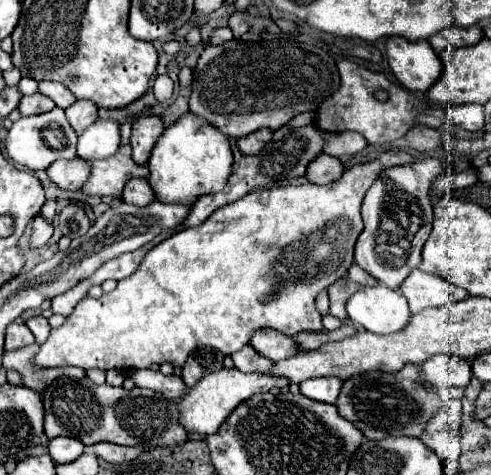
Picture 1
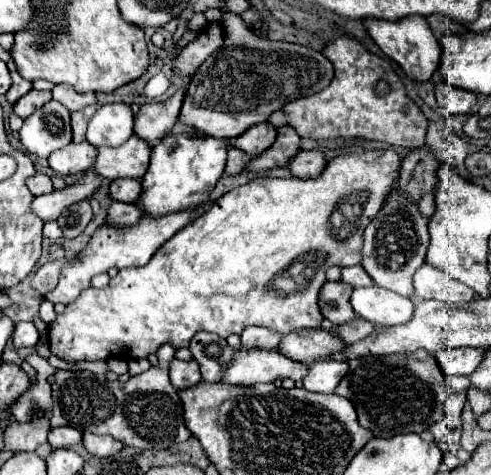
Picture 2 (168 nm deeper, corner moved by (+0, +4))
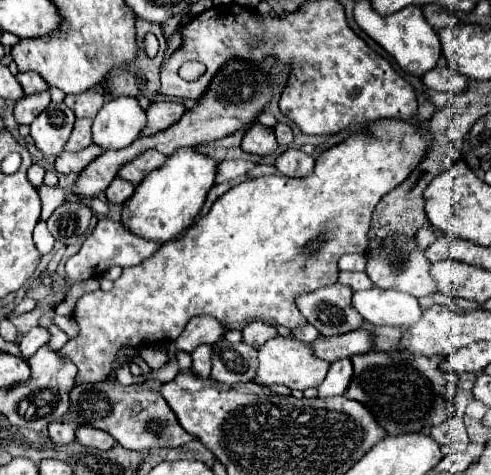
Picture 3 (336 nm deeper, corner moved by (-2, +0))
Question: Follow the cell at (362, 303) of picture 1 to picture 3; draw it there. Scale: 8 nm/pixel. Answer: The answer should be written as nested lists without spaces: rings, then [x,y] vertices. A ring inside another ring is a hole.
[[[373,283],[373,288],[367,289],[367,291],[355,291],[353,293],[353,307],[363,315],[363,319],[371,325],[395,325],[395,327],[413,327],[425,309],[433,307],[428,305],[426,308],[422,307],[422,304],[429,301],[436,301],[437,283],[435,287],[435,293],[431,295],[425,295],[425,297],[411,297],[411,295],[403,295],[401,291],[391,291],[391,289],[381,289]]]

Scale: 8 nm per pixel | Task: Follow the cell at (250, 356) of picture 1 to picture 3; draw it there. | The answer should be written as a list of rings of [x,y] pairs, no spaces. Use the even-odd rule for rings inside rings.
[[[253,321],[253,323],[247,323],[243,327],[243,341],[255,349],[259,349],[263,343],[267,343],[269,339],[277,337],[277,331],[275,327],[267,325],[267,323],[261,323],[261,321]]]

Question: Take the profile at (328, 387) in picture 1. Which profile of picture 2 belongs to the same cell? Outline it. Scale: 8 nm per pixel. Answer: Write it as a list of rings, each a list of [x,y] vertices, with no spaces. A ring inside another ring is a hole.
[[[317,361],[309,367],[307,377],[303,379],[303,387],[313,393],[333,393],[343,375],[347,373],[345,361]]]

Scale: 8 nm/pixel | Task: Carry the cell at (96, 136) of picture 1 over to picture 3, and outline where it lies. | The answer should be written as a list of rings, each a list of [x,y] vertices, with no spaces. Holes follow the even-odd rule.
[[[135,97],[107,99],[93,119],[93,143],[103,149],[129,147],[147,125],[147,115]]]

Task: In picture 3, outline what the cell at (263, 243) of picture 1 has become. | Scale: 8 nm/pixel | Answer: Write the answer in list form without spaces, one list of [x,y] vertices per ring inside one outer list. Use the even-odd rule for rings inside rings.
[[[383,119],[383,123],[375,123],[375,127],[371,127],[371,129],[373,131],[353,133],[343,143],[333,145],[331,149],[323,151],[321,157],[315,161],[315,169],[313,169],[313,173],[309,177],[295,179],[295,177],[283,177],[283,175],[265,175],[265,177],[257,177],[257,179],[249,179],[249,181],[239,183],[237,187],[227,191],[227,195],[221,195],[215,201],[215,205],[211,207],[211,211],[205,217],[201,217],[193,227],[189,227],[181,235],[181,239],[173,239],[173,241],[163,243],[161,249],[155,251],[155,255],[151,255],[151,259],[147,259],[147,261],[143,261],[143,263],[139,263],[135,267],[123,269],[123,275],[115,281],[111,291],[101,291],[99,289],[99,291],[93,291],[93,293],[85,293],[77,301],[77,307],[75,307],[75,313],[73,313],[75,321],[79,323],[79,337],[77,339],[69,339],[67,345],[61,349],[61,355],[69,357],[79,369],[75,383],[97,383],[101,379],[107,379],[109,373],[111,373],[111,363],[113,363],[115,353],[117,353],[119,347],[127,345],[127,347],[141,349],[141,347],[153,347],[159,341],[173,341],[173,339],[177,339],[181,335],[181,331],[185,329],[189,319],[195,317],[195,315],[213,315],[227,329],[241,329],[245,323],[255,321],[255,319],[259,319],[263,323],[271,323],[271,325],[283,325],[287,329],[295,329],[295,327],[305,325],[307,321],[303,319],[303,315],[295,307],[295,297],[301,295],[301,293],[307,293],[307,291],[315,291],[319,287],[337,283],[337,275],[339,275],[337,261],[339,261],[339,257],[347,255],[347,253],[365,253],[367,251],[367,243],[369,243],[367,241],[367,231],[369,231],[369,225],[371,225],[373,209],[377,207],[377,203],[381,201],[381,197],[385,193],[389,193],[393,187],[397,187],[399,183],[403,183],[407,179],[407,175],[421,163],[423,155],[427,153],[427,147],[431,145],[431,131],[427,131],[427,127],[413,125],[413,123],[403,123],[401,119]]]

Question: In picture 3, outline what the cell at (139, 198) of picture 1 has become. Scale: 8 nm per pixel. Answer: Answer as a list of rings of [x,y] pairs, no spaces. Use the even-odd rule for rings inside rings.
[[[115,177],[105,191],[105,197],[109,203],[125,203],[133,195],[133,191],[135,191],[133,183],[127,183],[125,179]]]

